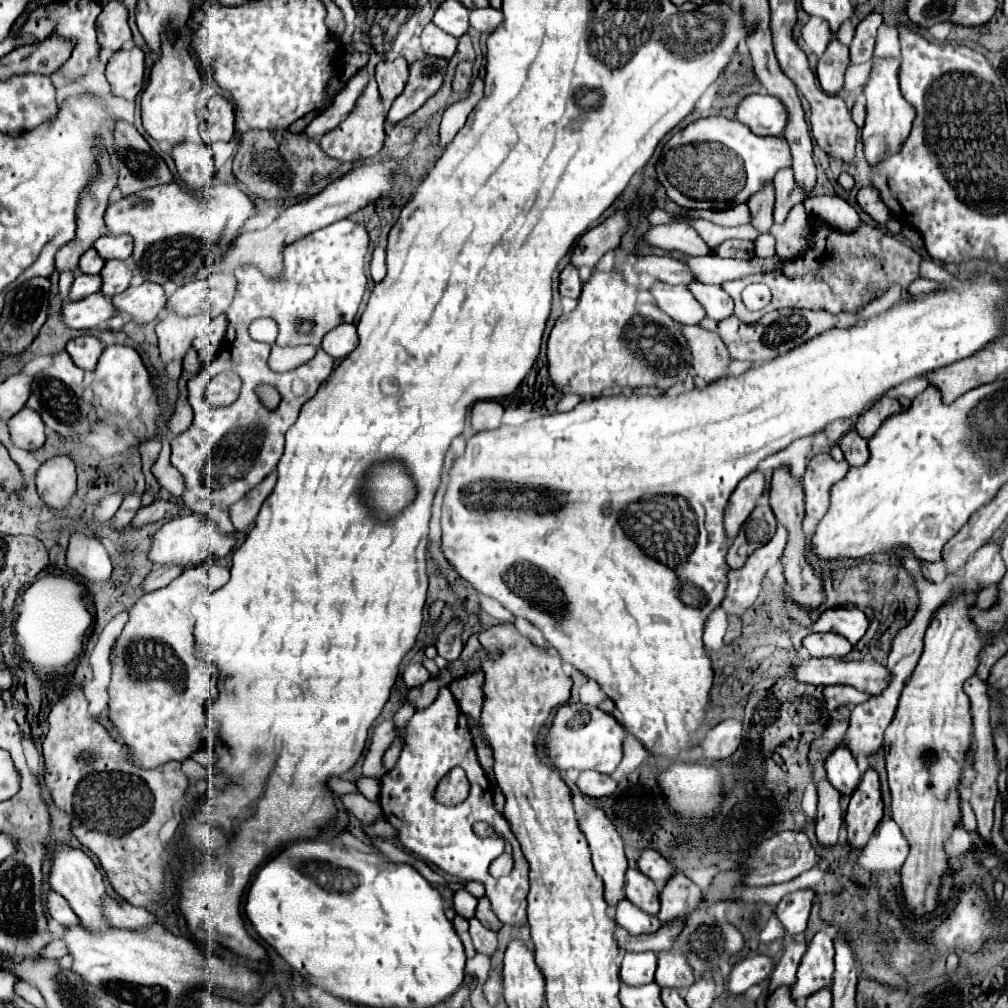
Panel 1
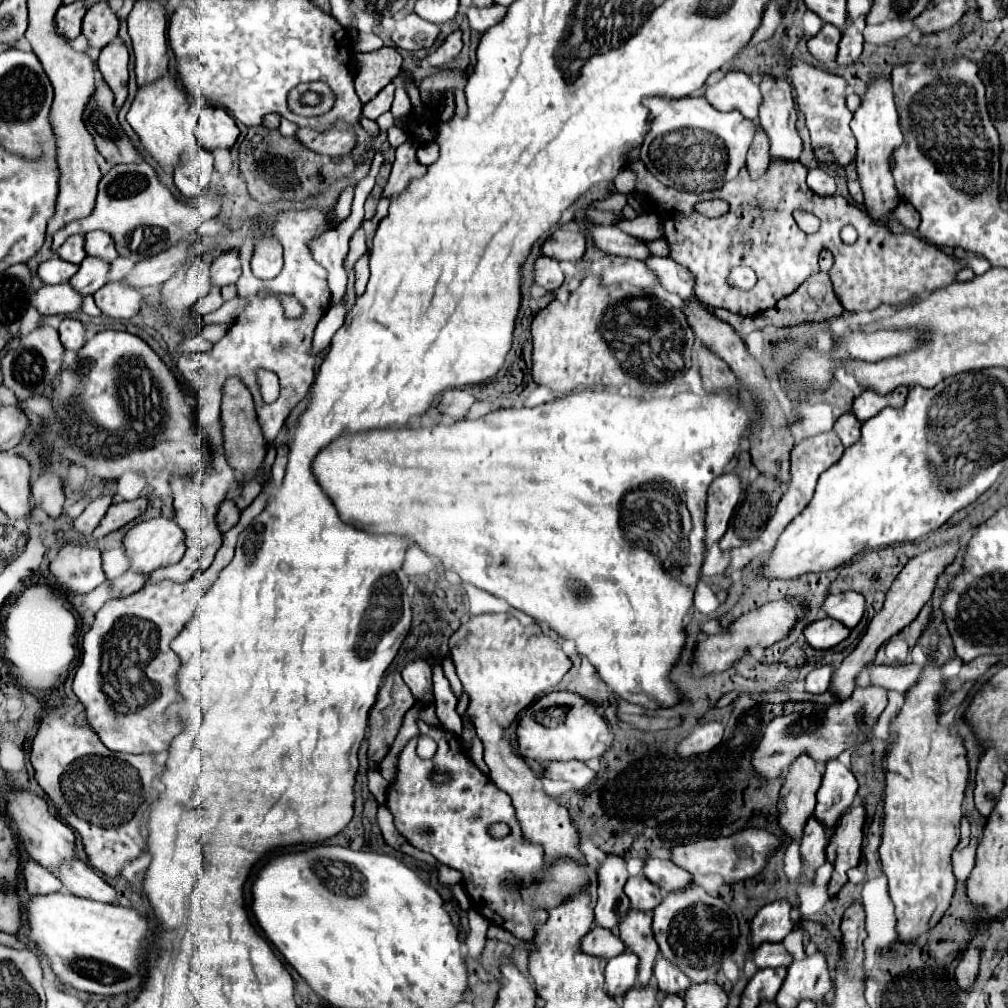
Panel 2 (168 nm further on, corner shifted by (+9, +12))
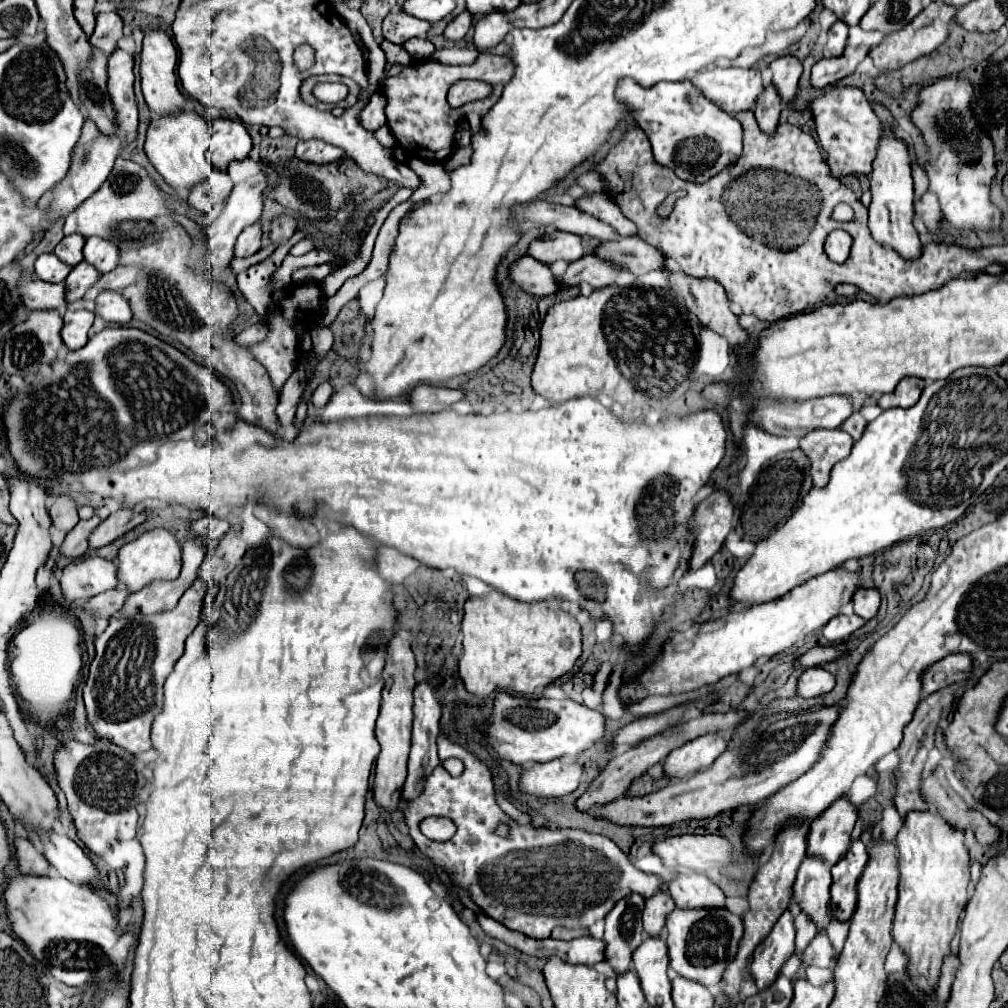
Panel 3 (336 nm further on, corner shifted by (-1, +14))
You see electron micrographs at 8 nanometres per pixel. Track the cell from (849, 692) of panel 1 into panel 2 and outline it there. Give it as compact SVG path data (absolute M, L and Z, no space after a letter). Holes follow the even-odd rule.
M821 665L815 667L807 677L805 677L805 691L807 693L825 693L831 685L831 675L835 673L835 665Z

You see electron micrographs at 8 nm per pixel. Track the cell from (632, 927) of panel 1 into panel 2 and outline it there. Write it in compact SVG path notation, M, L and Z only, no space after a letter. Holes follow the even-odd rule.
M627 911L627 915L619 923L619 935L629 951L639 957L639 983L651 983L653 979L653 963L659 951L653 931L651 931L651 915L645 911Z

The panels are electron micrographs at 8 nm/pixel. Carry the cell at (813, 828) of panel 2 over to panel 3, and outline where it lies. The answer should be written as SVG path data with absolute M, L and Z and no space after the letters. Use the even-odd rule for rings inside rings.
M807 857L797 873L793 883L793 901L799 905L817 929L827 929L829 925L829 887L831 887L831 869L813 857Z

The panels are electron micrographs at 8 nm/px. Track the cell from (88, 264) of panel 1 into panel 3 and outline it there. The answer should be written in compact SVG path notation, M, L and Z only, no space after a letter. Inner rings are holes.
M75 233L75 235L67 235L67 237L63 237L61 243L55 247L55 255L57 255L61 261L65 261L65 265L75 267L77 263L83 261L83 253L81 253L83 245L85 245L85 237L81 237L81 235L77 235L77 233Z

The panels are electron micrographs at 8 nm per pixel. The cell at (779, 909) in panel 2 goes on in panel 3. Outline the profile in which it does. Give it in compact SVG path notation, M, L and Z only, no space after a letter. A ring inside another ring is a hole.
M785 911L773 925L771 933L759 943L751 961L751 977L757 989L767 989L773 977L781 973L781 967L795 951L795 927L793 915Z

